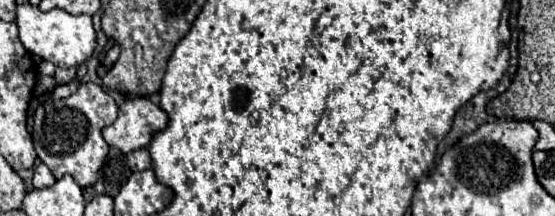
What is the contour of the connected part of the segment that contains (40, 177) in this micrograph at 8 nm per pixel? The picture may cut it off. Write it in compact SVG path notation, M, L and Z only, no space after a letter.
M37 165L35 167L35 175L33 175L33 185L37 187L37 189L43 189L43 187L51 187L55 183L55 177L53 177L53 173L49 171L49 167L47 165Z

